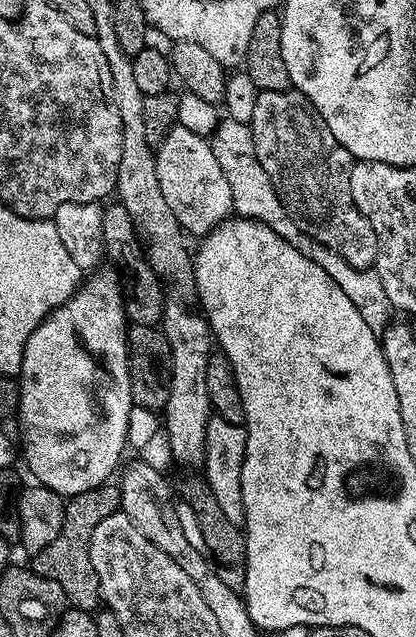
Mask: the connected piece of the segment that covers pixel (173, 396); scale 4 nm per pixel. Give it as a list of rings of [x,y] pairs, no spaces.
[[[175,305],[179,307],[164,306],[161,320],[163,336],[169,341],[171,350],[171,384],[169,385],[169,401],[165,408],[165,435],[167,431],[167,447],[171,455],[179,463],[191,467],[202,464],[205,453],[205,429],[207,422],[213,417],[211,398],[205,389],[205,369],[209,357],[213,354],[213,336],[211,325],[198,310],[190,311],[187,305]]]

